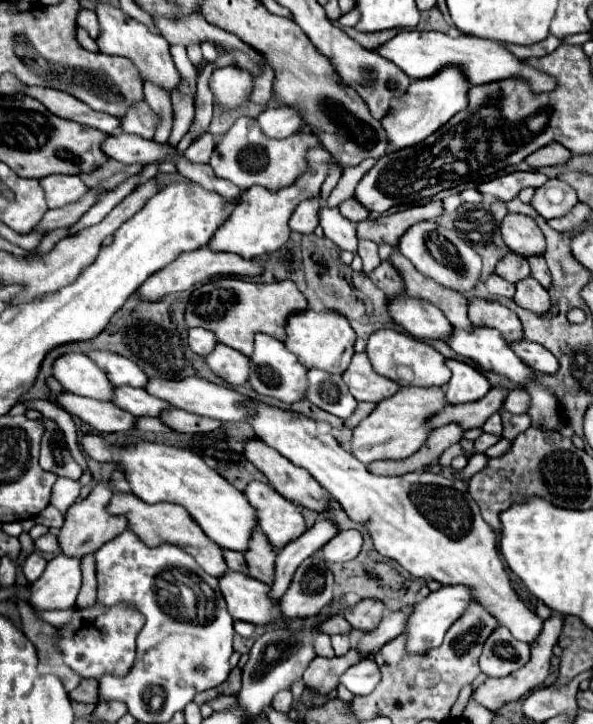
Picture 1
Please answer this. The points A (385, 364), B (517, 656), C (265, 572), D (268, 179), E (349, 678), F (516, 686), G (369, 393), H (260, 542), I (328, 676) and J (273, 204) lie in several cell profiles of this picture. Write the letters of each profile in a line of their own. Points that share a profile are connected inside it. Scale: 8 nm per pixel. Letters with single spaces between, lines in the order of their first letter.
A
B
C H
D
E
F
G
I
J

